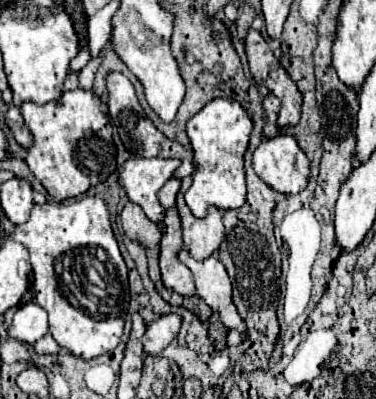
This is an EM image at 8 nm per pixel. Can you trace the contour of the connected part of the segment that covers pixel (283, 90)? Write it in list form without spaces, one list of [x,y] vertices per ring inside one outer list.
[[[250,28],[244,44],[254,82],[258,86],[268,88],[274,96],[282,100],[278,112],[278,128],[296,126],[300,120],[300,106],[302,106],[300,90],[294,86],[294,82],[290,82],[290,76],[286,74],[286,70],[282,70],[280,62],[274,58],[270,46],[266,44],[260,32]]]

